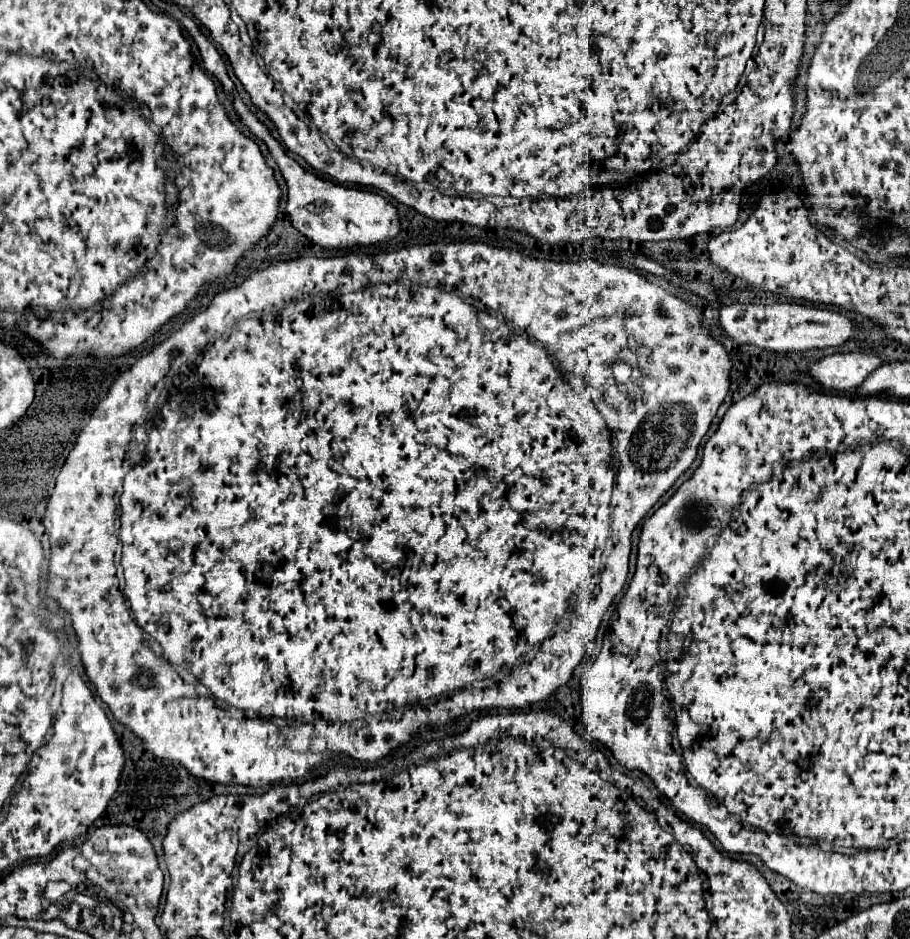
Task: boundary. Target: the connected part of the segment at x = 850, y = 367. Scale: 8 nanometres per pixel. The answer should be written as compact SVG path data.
M836 353L816 361L810 373L826 389L844 391L860 387L880 365L882 359L874 353Z

